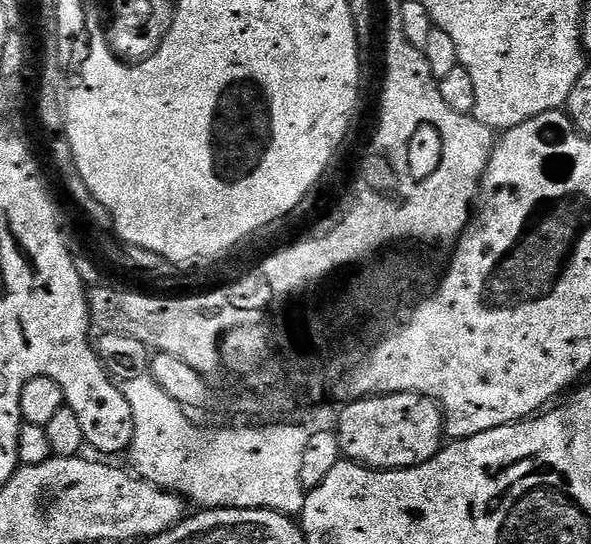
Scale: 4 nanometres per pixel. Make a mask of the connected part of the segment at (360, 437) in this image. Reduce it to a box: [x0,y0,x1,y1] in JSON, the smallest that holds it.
[335,394,446,470]

